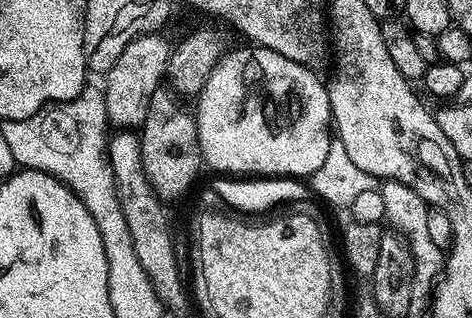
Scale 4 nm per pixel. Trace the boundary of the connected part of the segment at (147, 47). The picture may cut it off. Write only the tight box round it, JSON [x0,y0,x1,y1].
[103,32,171,127]

